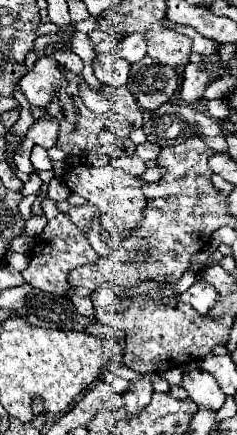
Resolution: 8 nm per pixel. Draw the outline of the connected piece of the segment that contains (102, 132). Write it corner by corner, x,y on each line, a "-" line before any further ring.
64,70
68,84
60,88
52,102
48,104
46,112
50,118
60,122
60,136
58,136
58,148
64,150
68,156
88,156
88,154
108,154
112,158
134,154
136,144
128,138
128,134
142,126
142,110
136,102
136,98
130,94
130,90
124,88
110,88
104,86
100,92
110,100
110,108
104,114
94,114
88,110
78,94
78,86
86,84
82,78
78,78
74,72

